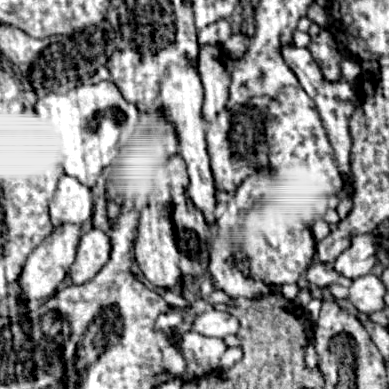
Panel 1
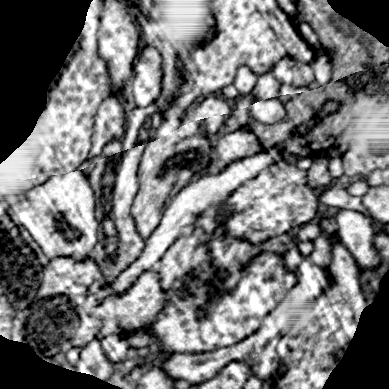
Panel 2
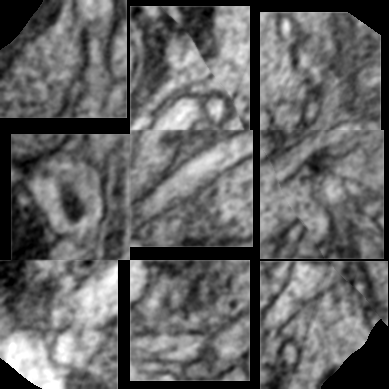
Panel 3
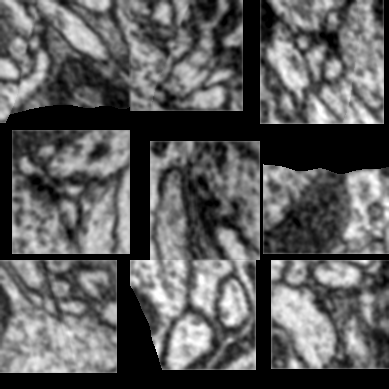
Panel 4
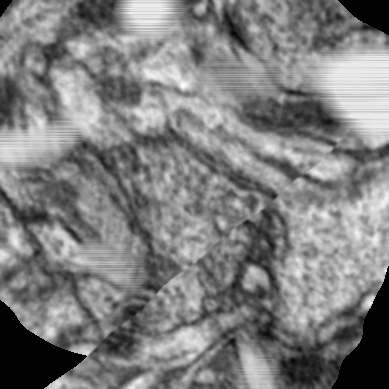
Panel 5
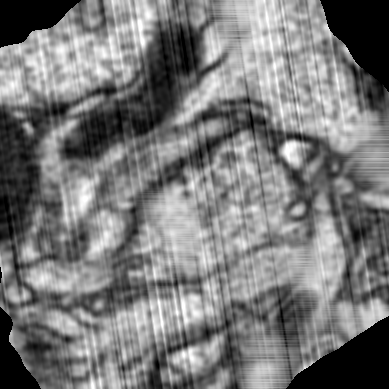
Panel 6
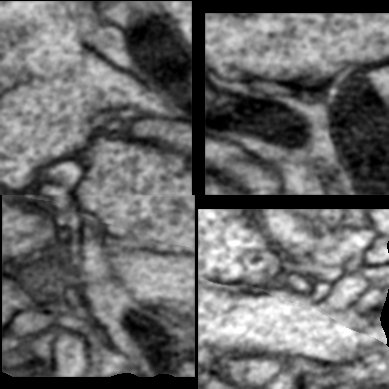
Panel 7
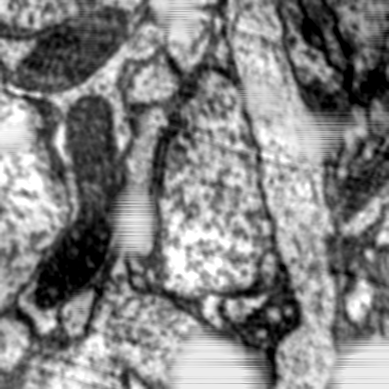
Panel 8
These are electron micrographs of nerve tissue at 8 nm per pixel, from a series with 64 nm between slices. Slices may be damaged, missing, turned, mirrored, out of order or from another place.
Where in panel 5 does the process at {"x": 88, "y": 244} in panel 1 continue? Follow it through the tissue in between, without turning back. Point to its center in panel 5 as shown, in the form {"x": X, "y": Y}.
{"x": 333, "y": 167}

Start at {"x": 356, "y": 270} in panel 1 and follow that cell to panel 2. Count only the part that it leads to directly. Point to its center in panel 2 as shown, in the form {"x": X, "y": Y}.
{"x": 356, "y": 231}

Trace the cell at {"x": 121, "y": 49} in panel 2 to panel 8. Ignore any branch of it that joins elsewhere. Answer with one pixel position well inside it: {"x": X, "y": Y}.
{"x": 8, "y": 342}

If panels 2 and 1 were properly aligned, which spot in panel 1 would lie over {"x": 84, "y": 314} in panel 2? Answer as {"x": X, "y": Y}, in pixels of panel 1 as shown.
{"x": 172, "y": 44}

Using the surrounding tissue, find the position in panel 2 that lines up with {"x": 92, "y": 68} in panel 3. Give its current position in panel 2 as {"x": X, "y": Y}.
{"x": 118, "y": 95}

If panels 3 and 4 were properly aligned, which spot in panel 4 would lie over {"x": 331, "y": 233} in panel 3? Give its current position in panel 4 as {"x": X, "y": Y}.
{"x": 195, "y": 36}

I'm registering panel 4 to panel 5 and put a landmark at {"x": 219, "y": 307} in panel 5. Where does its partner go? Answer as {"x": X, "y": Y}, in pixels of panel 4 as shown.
{"x": 26, "y": 16}

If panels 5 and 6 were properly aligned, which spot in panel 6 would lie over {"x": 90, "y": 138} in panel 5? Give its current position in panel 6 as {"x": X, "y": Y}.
{"x": 106, "y": 287}

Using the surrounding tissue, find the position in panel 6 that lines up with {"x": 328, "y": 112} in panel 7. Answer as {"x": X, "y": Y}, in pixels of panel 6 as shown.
{"x": 36, "y": 143}

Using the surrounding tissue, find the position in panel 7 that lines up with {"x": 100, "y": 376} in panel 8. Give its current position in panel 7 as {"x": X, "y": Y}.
{"x": 37, "y": 47}

